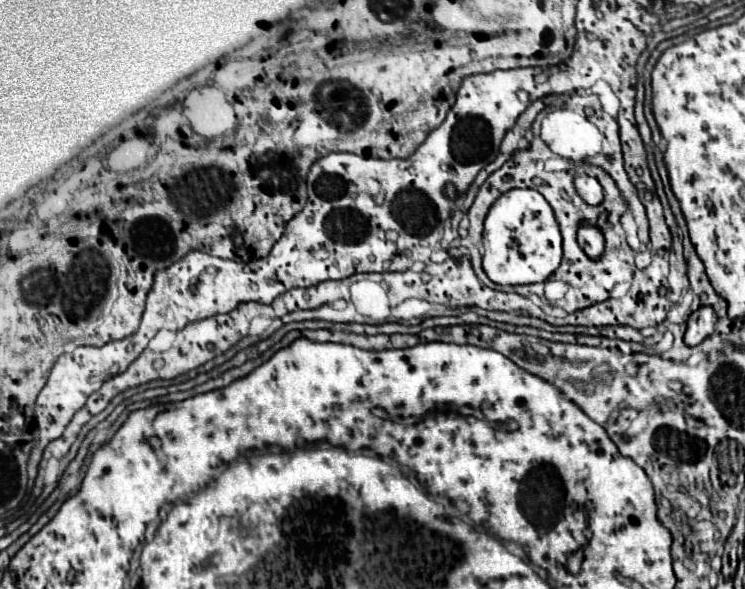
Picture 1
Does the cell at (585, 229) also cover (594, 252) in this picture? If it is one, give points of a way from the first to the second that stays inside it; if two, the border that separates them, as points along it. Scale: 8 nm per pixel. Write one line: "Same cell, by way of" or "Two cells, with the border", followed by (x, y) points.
Same cell, by way of (595, 249)

